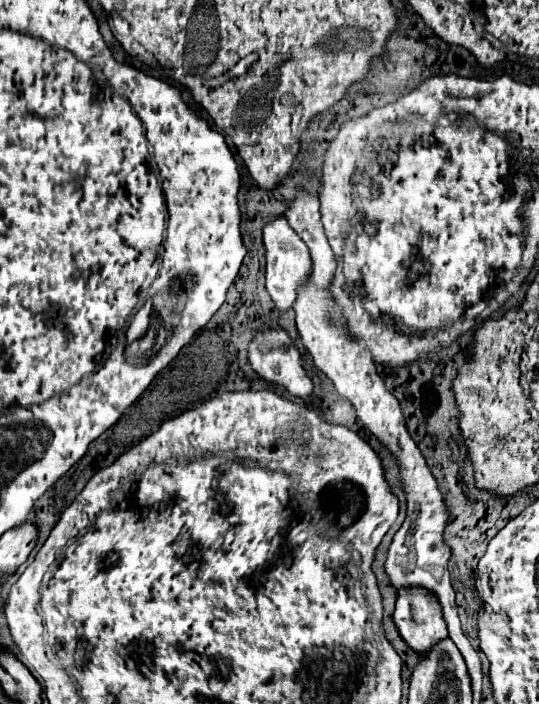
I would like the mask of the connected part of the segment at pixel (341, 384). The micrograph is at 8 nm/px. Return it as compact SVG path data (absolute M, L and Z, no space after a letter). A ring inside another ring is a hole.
M299 193L297 199L293 201L293 207L289 207L287 221L295 229L295 233L305 241L313 259L313 283L309 283L309 291L305 291L301 299L297 299L297 307L295 307L297 331L301 335L301 341L305 349L311 353L315 367L323 371L335 383L337 391L353 403L353 407L357 409L359 421L381 441L383 447L391 451L399 467L401 489L407 495L407 517L401 523L399 531L393 535L393 541L387 549L385 573L389 575L391 587L395 591L401 591L403 587L419 587L429 591L433 597L437 597L437 603L441 605L441 613L449 629L449 637L461 651L465 663L473 665L473 645L461 631L457 605L455 605L455 591L453 591L449 569L447 569L451 549L443 541L443 529L447 525L449 513L447 513L443 495L437 489L435 477L431 475L419 447L407 433L399 401L385 389L385 383L377 373L371 351L365 347L363 341L349 337L347 313L331 293L337 261L323 233L317 195Z

